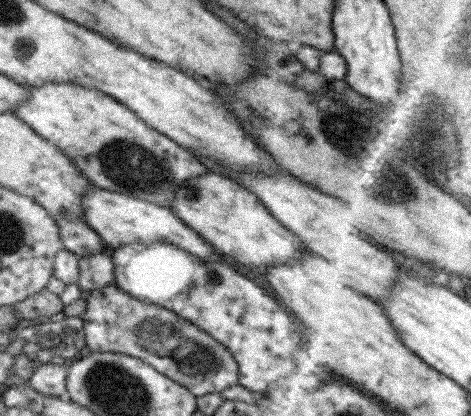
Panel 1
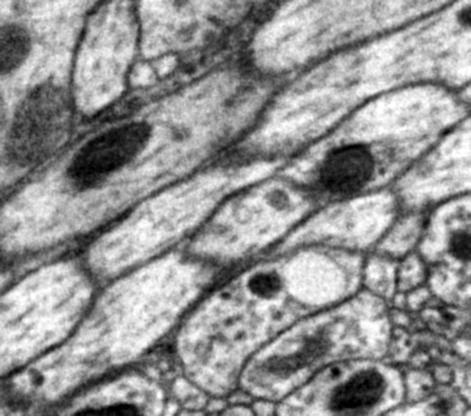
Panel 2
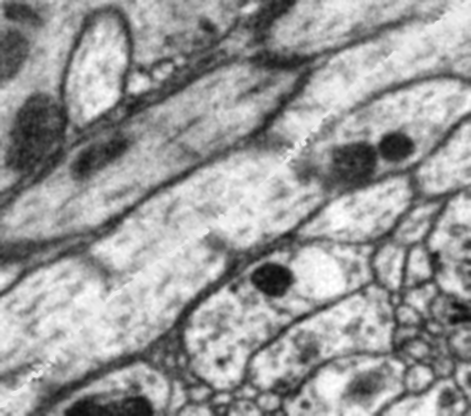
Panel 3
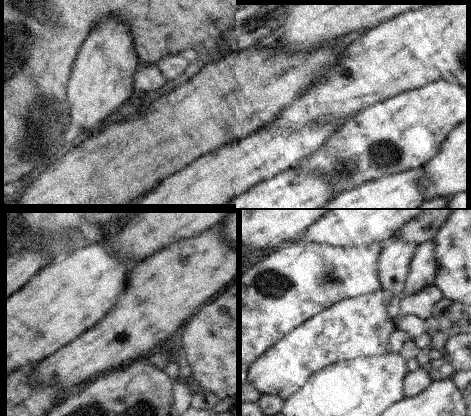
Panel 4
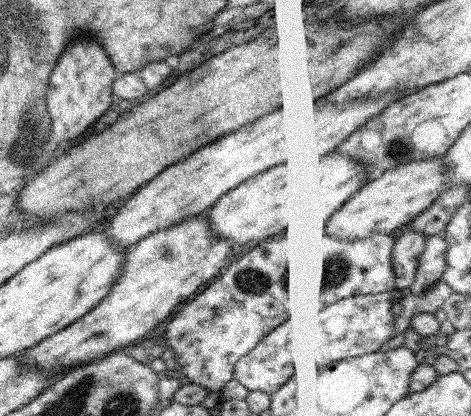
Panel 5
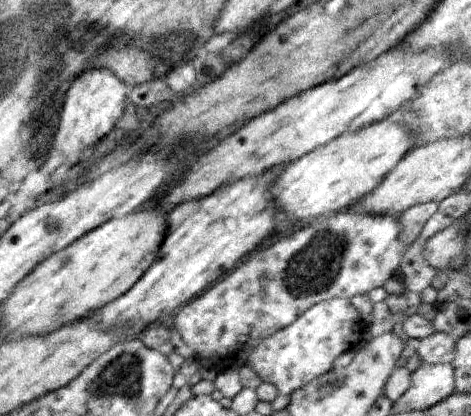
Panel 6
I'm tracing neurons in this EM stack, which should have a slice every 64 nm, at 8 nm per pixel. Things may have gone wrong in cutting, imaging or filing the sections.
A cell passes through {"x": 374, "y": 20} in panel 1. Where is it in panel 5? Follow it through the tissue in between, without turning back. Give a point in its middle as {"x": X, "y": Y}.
{"x": 81, "y": 91}

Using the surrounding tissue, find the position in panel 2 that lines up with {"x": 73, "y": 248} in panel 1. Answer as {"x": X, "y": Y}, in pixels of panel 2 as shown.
{"x": 400, "y": 255}

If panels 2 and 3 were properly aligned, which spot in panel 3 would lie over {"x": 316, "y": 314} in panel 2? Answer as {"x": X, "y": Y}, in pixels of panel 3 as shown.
{"x": 321, "y": 310}

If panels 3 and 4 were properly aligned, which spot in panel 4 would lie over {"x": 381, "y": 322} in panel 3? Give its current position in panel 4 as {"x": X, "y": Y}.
{"x": 382, "y": 328}

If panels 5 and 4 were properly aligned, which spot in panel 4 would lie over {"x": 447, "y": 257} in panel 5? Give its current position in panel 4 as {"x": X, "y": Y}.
{"x": 440, "y": 260}

